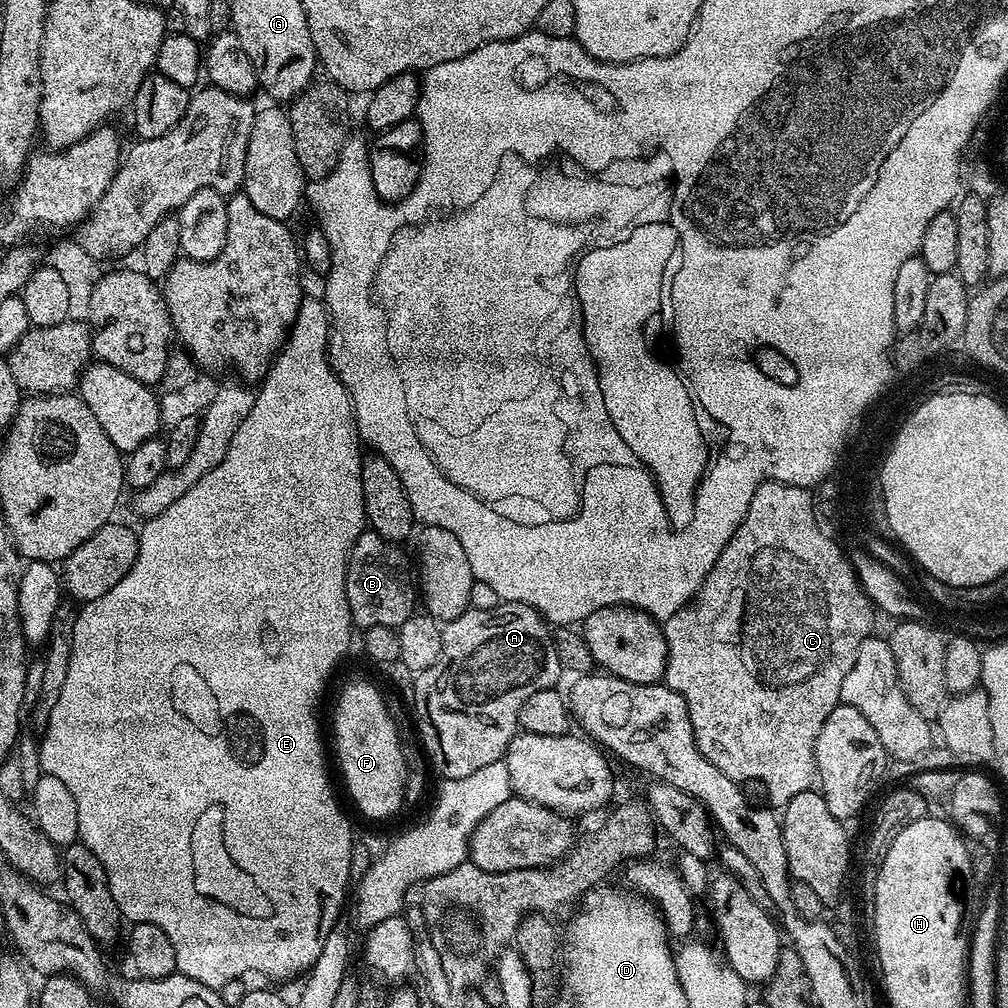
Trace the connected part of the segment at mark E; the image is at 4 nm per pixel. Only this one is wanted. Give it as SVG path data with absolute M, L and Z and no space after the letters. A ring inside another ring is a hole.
M301 299L300 308L297 310L296 320L291 331L284 341L284 347L276 353L276 359L272 362L267 376L264 377L255 393L256 405L242 418L242 426L230 438L230 450L226 450L226 458L210 470L210 474L198 478L174 506L166 506L162 514L158 514L153 520L144 520L139 529L140 549L134 566L114 586L114 590L106 590L102 598L94 598L83 605L84 608L76 612L76 621L73 623L73 648L70 654L70 666L66 675L66 682L62 685L62 692L54 703L52 711L48 713L46 727L43 729L44 742L40 746L40 764L47 775L58 778L63 782L66 790L74 798L78 805L78 833L79 843L86 845L93 854L102 862L102 866L108 875L108 885L116 899L116 905L120 908L120 915L125 921L132 924L153 924L162 930L166 930L170 937L170 943L174 945L174 958L176 959L176 972L182 976L189 976L206 986L219 990L224 983L231 979L243 977L246 972L300 972L311 968L312 964L322 954L324 939L333 935L332 920L340 916L340 907L344 904L344 887L348 884L348 875L354 870L352 840L354 828L350 821L344 817L340 804L336 801L336 792L332 789L332 780L328 777L328 764L324 761L324 740L320 737L320 716L316 711L320 708L320 699L324 696L324 687L336 668L336 663L348 652L352 644L352 632L354 625L350 606L346 602L346 566L352 553L356 540L366 530L364 519L364 495L362 494L362 466L364 460L360 456L362 441L358 431L358 417L352 412L352 400L348 397L348 391L344 383L336 376L328 362L328 333L330 331L330 313L323 299Z

